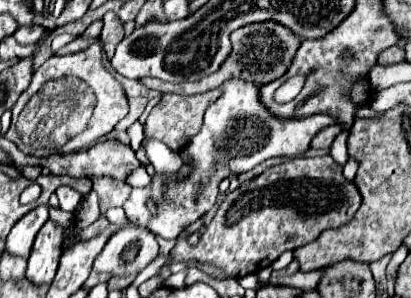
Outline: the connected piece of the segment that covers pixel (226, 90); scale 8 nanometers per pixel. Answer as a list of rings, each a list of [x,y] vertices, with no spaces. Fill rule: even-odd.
[[[229,79],[221,85],[221,91],[223,91],[221,97],[215,103],[211,103],[209,109],[205,111],[205,121],[201,131],[187,145],[187,163],[193,163],[195,171],[185,181],[173,179],[161,203],[159,203],[161,179],[155,175],[151,187],[133,189],[131,197],[123,205],[127,217],[133,223],[149,227],[151,233],[161,235],[163,239],[177,239],[177,235],[185,225],[197,221],[215,205],[219,193],[217,185],[221,179],[229,177],[231,173],[249,171],[269,157],[299,157],[307,151],[311,139],[317,135],[319,129],[335,123],[327,113],[315,113],[305,119],[289,119],[289,121],[275,119],[259,103],[259,93],[257,93],[259,89],[251,81]],[[149,195],[153,195],[159,203],[155,215],[151,215],[145,207]]]

